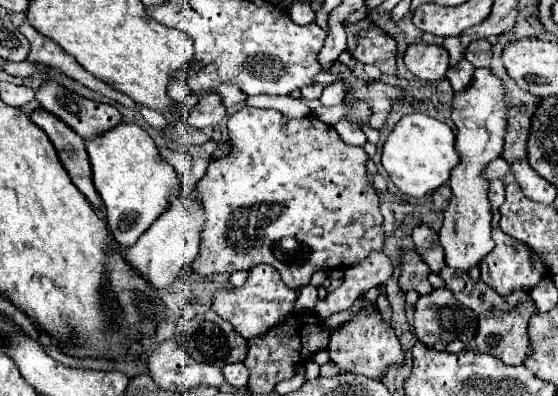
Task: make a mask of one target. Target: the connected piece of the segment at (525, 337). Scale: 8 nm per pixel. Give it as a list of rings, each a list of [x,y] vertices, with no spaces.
[[[523,302],[517,312],[501,314],[491,312],[479,316],[479,334],[475,336],[475,348],[479,352],[491,354],[509,366],[525,364],[533,354],[527,324],[529,316],[537,312],[533,302]]]

